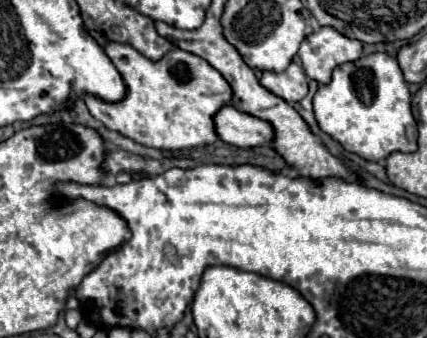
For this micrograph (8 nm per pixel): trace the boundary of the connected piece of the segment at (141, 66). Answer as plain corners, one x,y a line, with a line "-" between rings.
107,42
105,52
127,84
127,98
117,104
101,102
95,96
83,98
93,118
103,122
105,128
159,150
201,148
219,140
213,116
223,106
231,106
233,90
205,58
173,48
161,62
149,62
131,46
119,42

